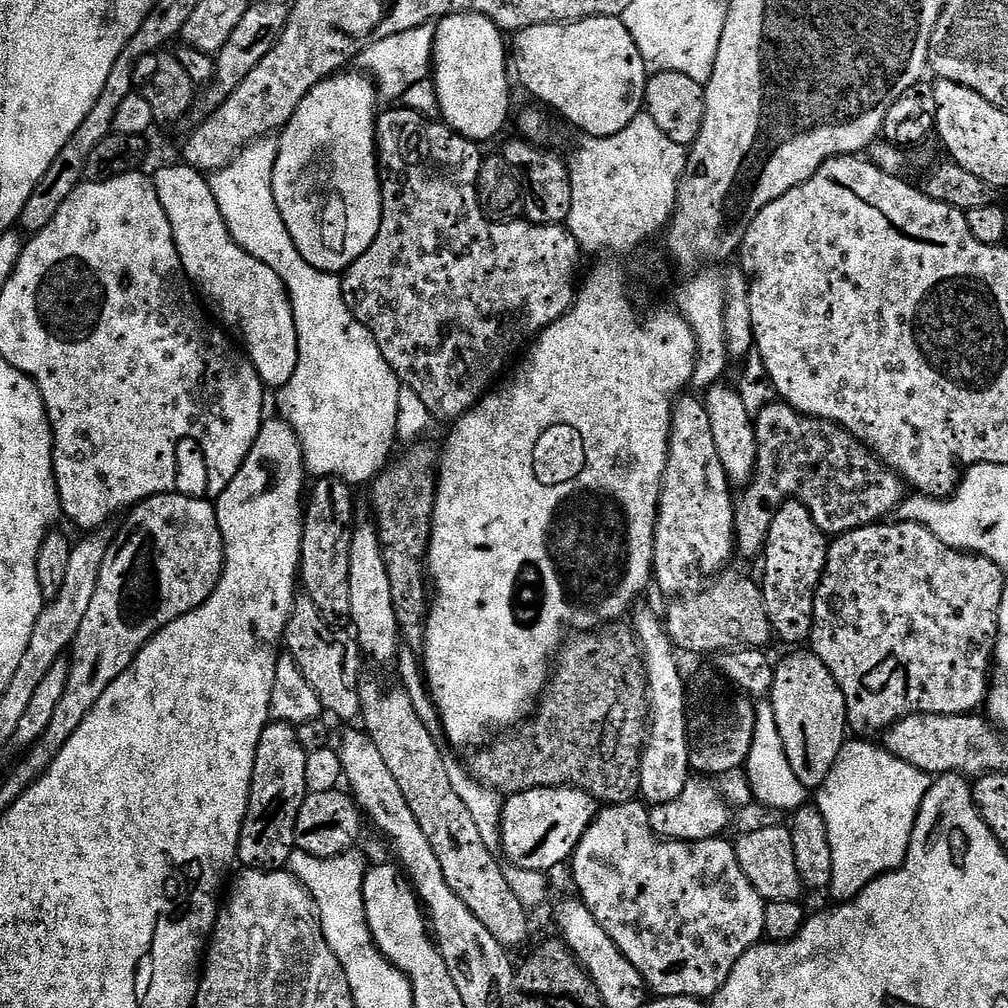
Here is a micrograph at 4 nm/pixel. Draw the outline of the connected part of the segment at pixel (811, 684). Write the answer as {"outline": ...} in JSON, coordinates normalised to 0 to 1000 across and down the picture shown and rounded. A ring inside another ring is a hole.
{"outline":[[[786,645],[775,659],[769,660],[764,680],[764,701],[784,764],[792,772],[795,783],[813,783],[821,771],[833,743],[839,737],[841,705],[833,679],[827,677],[823,665],[805,645]]]}

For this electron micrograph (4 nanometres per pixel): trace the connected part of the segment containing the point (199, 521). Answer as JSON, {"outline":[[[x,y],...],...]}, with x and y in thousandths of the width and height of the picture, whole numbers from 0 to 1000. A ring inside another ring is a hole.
{"outline":[[[178,487],[166,488],[139,497],[122,513],[123,521],[116,526],[115,533],[110,533],[101,565],[97,569],[97,581],[113,581],[111,575],[117,575],[117,567],[123,567],[117,603],[123,603],[119,607],[119,615],[127,623],[145,623],[158,627],[178,611],[184,611],[201,599],[213,585],[218,568],[222,565],[222,535],[216,522],[213,499],[197,491],[179,491]]]}

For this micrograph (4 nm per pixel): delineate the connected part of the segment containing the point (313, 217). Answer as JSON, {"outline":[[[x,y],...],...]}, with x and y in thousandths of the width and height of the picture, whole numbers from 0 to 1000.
{"outline":[[[345,70],[318,78],[303,92],[288,121],[277,132],[278,148],[270,170],[272,200],[276,200],[280,220],[284,220],[284,228],[288,228],[292,244],[296,244],[296,252],[300,252],[308,264],[330,272],[344,268],[369,243],[377,227],[375,88],[364,74]]]}

